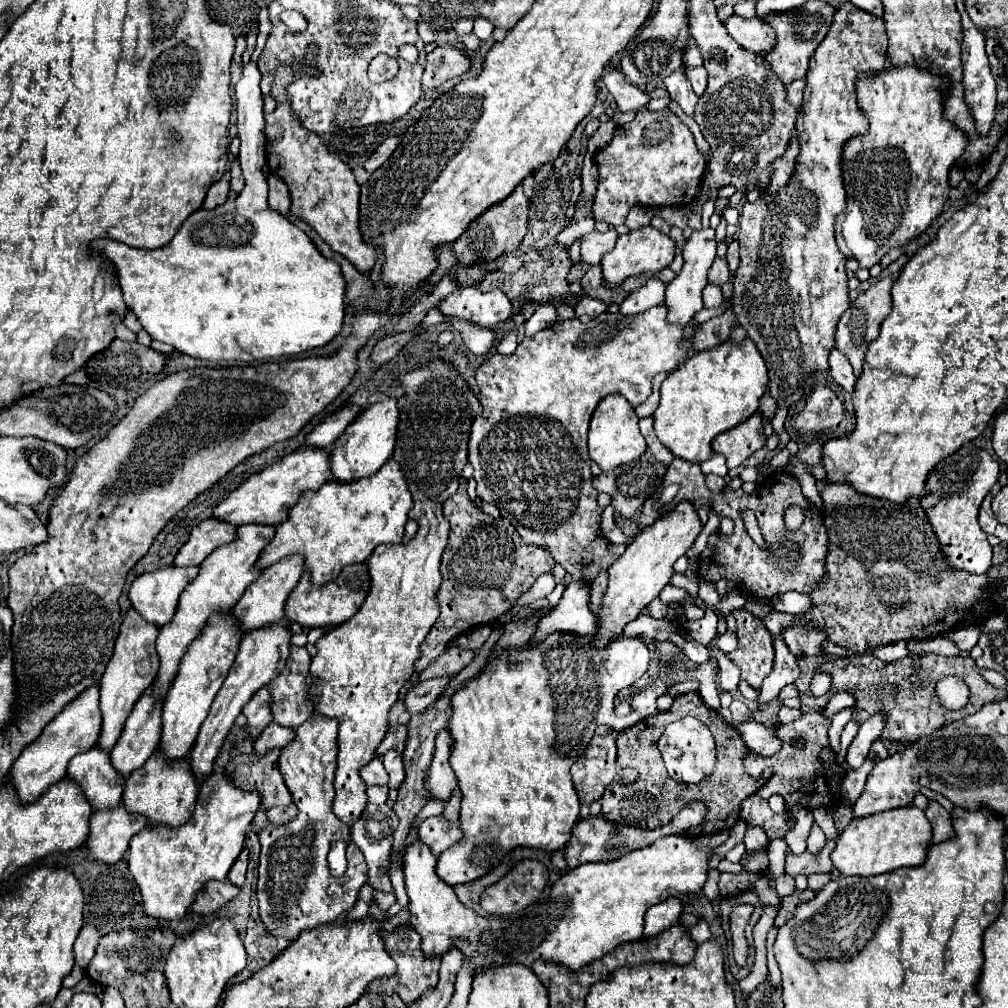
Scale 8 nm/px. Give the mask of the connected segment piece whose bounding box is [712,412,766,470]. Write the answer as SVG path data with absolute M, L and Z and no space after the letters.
M756 412L746 422L734 426L728 432L722 432L714 438L712 450L726 458L726 466L732 470L740 466L750 454L760 450L766 444L762 416Z

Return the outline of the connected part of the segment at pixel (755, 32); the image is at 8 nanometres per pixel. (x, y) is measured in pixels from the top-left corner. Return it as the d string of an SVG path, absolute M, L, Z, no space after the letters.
M730 16L726 20L728 34L744 48L754 54L766 54L776 46L776 32L766 22L758 18L742 20L740 16Z

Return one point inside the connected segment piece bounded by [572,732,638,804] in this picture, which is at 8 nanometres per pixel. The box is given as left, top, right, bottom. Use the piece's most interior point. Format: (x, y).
(597, 768)

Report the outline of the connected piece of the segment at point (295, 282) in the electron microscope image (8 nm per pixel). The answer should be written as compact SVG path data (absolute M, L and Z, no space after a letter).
M248 62L242 66L242 78L236 82L234 86L234 92L236 92L236 110L238 110L238 138L240 138L240 154L238 154L238 160L240 160L240 166L246 176L246 186L244 190L238 194L236 200L228 200L212 210L206 210L206 208L200 208L196 212L192 212L188 216L188 220L184 220L184 224L178 228L176 236L170 240L170 244L166 244L164 248L156 248L156 250L144 250L144 248L132 248L128 244L122 244L118 240L106 240L106 238L98 238L94 240L90 246L92 246L92 252L100 252L102 258L108 258L112 260L114 268L116 268L116 276L118 276L118 282L120 282L120 288L122 288L122 294L124 294L124 302L126 306L136 314L138 322L142 324L142 328L150 334L152 340L158 340L158 342L164 342L164 344L170 344L174 346L178 352L186 354L186 356L192 356L192 358L200 358L200 360L212 360L212 362L220 362L220 360L226 360L226 362L262 362L266 358L280 358L280 356L294 356L294 354L300 354L300 352L306 352L310 348L316 348L316 346L326 346L342 328L342 320L344 320L344 294L346 294L346 282L342 278L342 272L340 272L340 266L334 262L334 260L328 260L324 258L316 246L312 244L312 240L298 228L294 226L288 218L280 216L276 210L272 210L268 206L268 194L266 194L266 180L264 180L264 174L262 174L262 166L264 166L264 144L266 144L266 138L264 138L264 112L262 112L262 92L260 92L260 70L256 66L256 62Z

